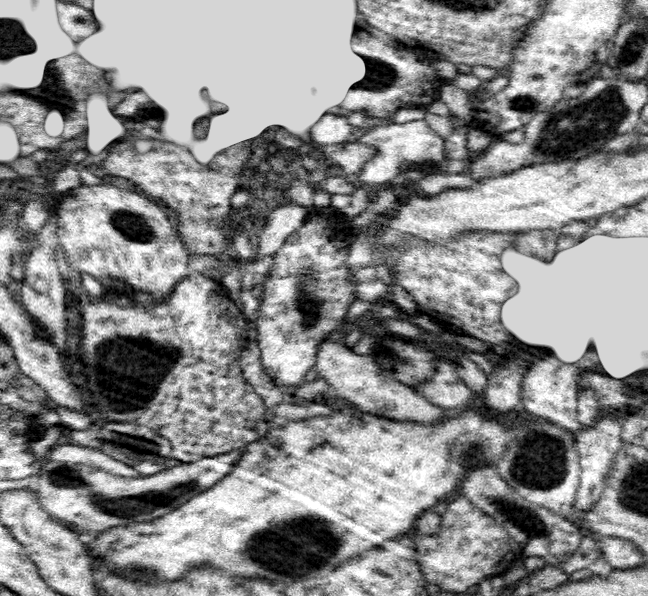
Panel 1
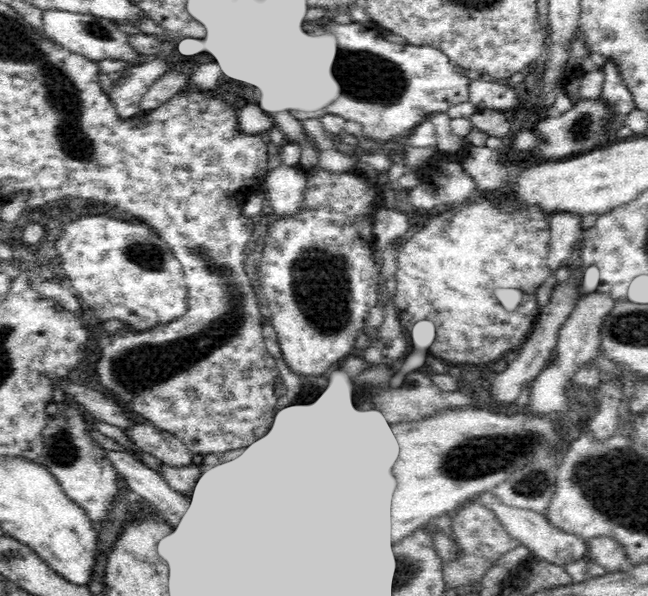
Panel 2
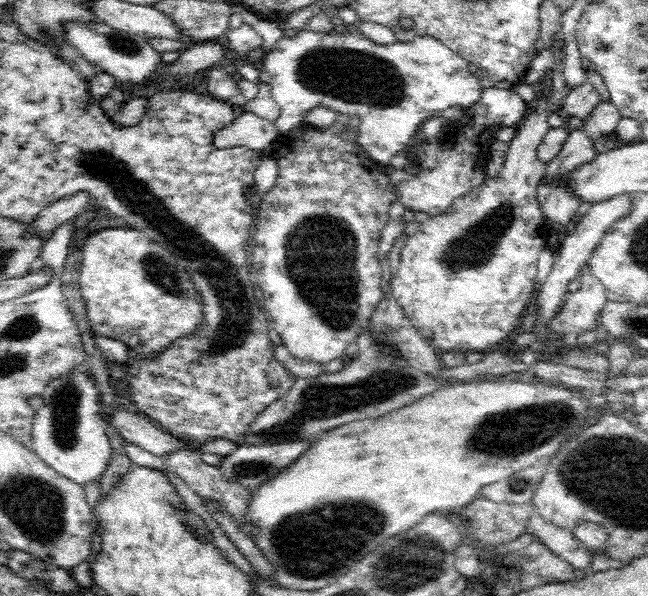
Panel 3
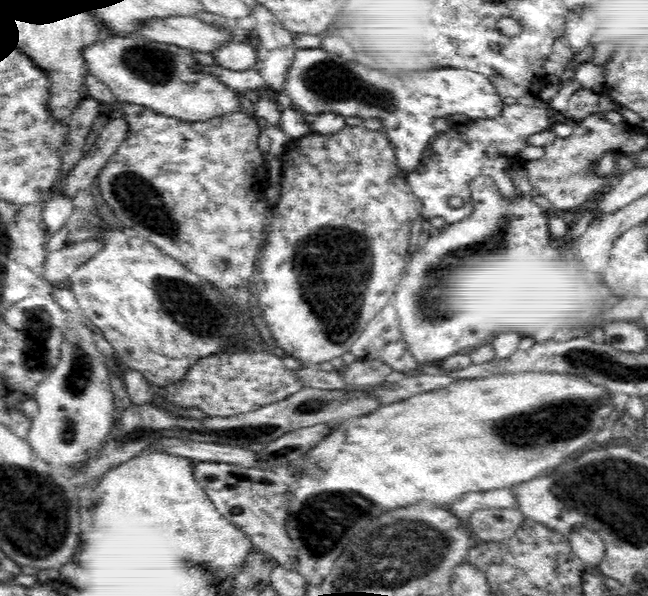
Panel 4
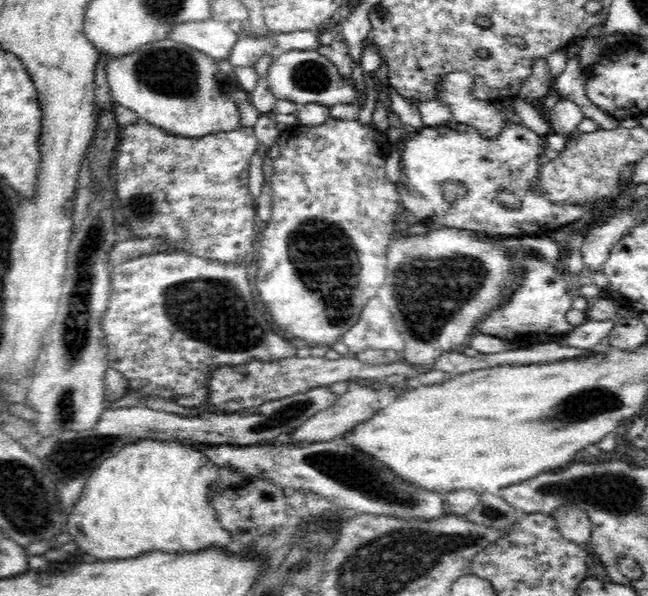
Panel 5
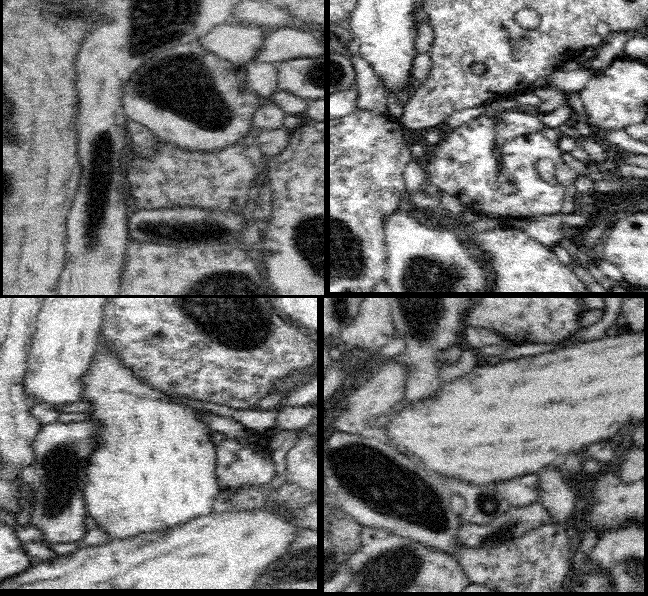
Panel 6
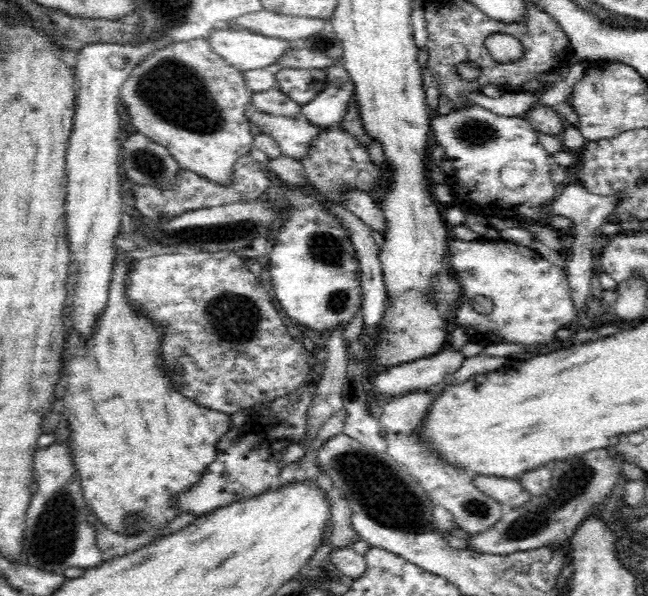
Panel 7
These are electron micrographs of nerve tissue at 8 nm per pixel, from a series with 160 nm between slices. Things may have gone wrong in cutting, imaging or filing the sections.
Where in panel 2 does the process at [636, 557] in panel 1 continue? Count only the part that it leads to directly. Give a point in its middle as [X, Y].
[607, 552]

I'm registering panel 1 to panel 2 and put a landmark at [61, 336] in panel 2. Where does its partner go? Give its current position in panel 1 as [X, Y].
[75, 338]

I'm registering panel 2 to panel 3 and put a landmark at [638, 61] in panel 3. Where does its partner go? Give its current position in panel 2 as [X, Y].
[642, 53]

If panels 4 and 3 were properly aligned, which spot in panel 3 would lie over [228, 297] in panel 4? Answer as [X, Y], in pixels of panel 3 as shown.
[227, 285]

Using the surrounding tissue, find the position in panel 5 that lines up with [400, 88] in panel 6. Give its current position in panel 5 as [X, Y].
[375, 92]

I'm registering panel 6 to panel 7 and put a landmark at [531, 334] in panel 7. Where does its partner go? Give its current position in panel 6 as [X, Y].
[539, 328]

